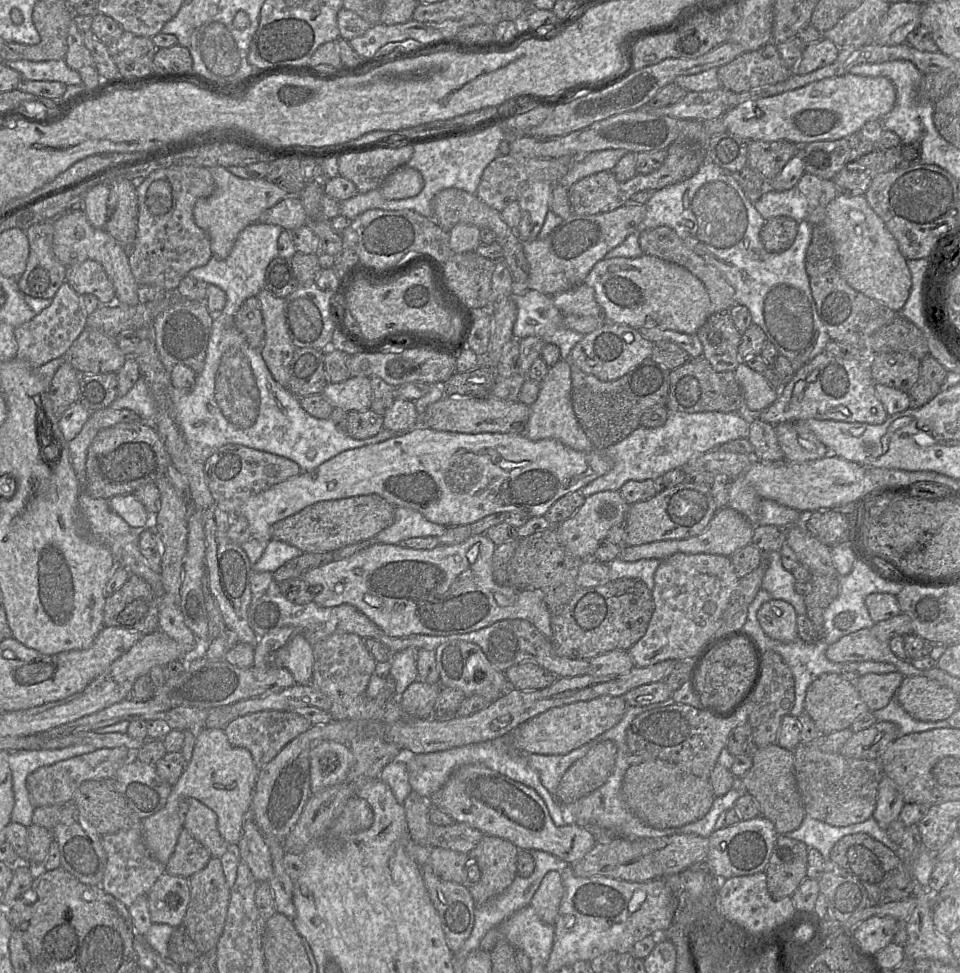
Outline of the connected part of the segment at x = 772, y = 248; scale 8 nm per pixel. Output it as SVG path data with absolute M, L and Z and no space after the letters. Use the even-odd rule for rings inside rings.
M776 216L766 220L760 230L760 239L766 251L780 253L793 244L798 222L788 216Z

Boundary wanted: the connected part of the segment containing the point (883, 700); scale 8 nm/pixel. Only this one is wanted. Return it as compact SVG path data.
M899 671L887 674L868 673L859 676L854 682L862 700L871 711L875 711L890 702L904 677Z

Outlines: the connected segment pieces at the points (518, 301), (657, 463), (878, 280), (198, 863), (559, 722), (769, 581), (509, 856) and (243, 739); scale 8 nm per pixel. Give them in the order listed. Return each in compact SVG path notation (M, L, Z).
M528 290L526 293L511 293L510 297L517 307L514 338L539 337L545 344L557 345L561 359L568 360L572 349L584 335L565 327L564 314L554 306L552 296Z
M670 412L664 425L655 428L640 426L616 444L599 449L611 462L611 469L586 486L580 493L586 498L601 491L620 491L629 480L656 480L670 470L681 468L695 456L714 450L722 444L747 438L750 424L738 412Z
M839 193L826 206L821 226L829 234L838 271L843 279L856 291L900 312L912 286L907 259L901 254L897 241L870 207L865 196Z
M184 827L178 837L174 852L165 865L165 872L173 876L189 878L206 867L211 854Z
M601 696L551 708L513 729L510 733L512 743L522 752L565 755L592 742L614 727L624 716L627 707L623 697Z
M779 550L763 553L765 575L761 588L766 590L772 599L784 600L791 604L798 615L806 615L804 596L795 591L796 580L791 571L783 567Z
M487 834L469 851L481 872L480 880L469 887L476 905L501 894L510 886L517 872L519 851L509 840Z
M261 711L237 717L230 721L223 729L228 741L235 747L247 749L260 770L293 739L308 731L313 724L307 719L293 712Z

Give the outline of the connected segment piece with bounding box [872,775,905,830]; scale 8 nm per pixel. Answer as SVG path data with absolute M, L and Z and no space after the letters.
M883 775L878 786L876 807L872 817L881 828L886 830L892 821L899 818L904 804L905 802L894 781Z

